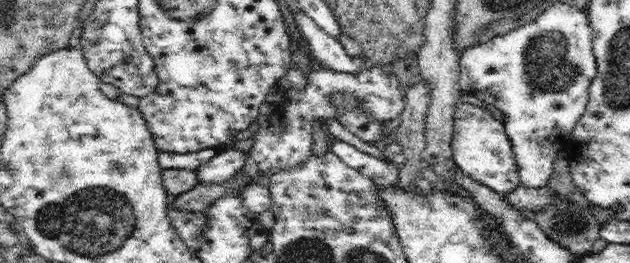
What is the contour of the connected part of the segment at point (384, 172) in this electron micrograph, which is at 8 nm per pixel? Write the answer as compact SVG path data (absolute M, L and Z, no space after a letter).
M332 138L331 151L345 164L358 170L363 176L371 178L378 187L392 187L399 184L399 167L393 163L379 160L364 154L340 139Z

